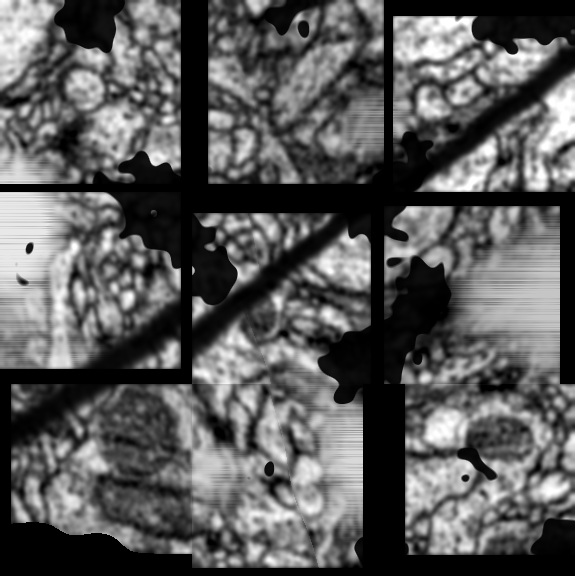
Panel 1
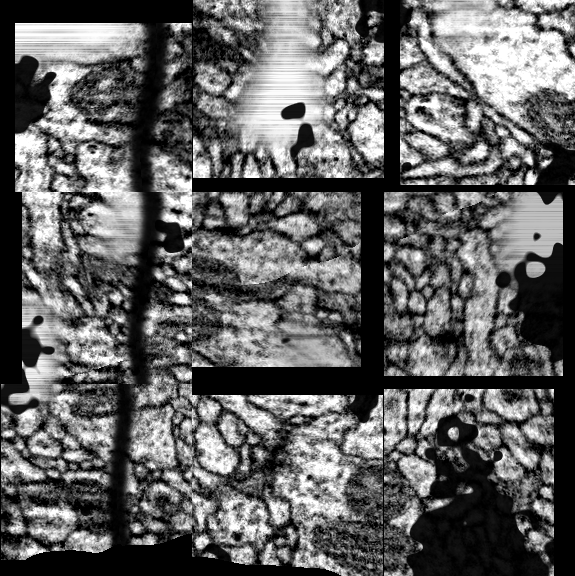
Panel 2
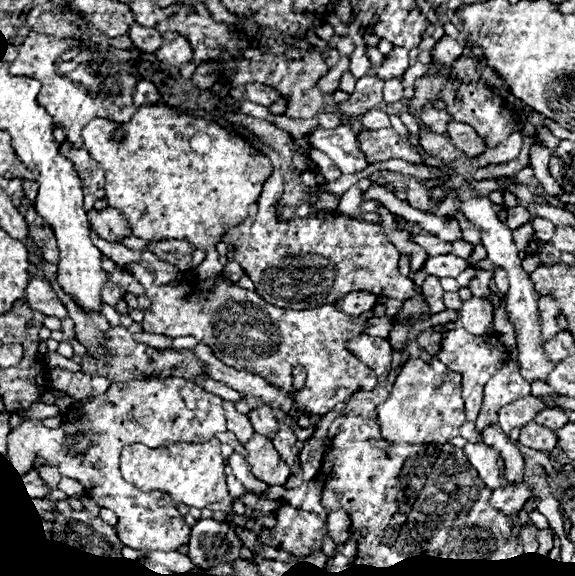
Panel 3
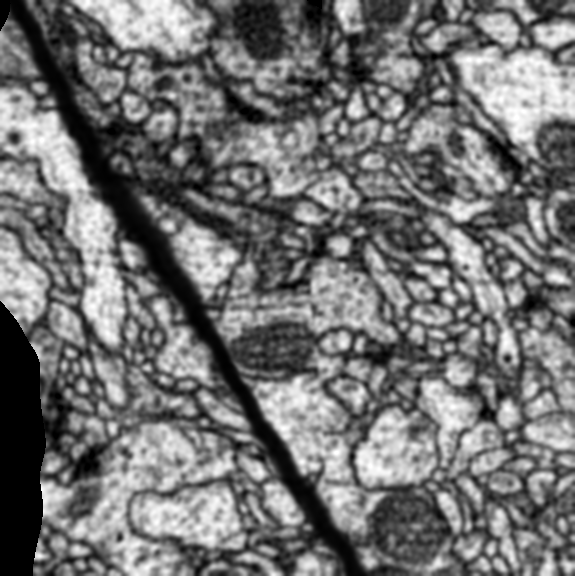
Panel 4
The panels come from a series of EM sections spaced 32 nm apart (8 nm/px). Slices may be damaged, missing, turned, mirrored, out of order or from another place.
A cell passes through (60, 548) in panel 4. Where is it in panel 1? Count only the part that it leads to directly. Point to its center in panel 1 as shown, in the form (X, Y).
(550, 457)

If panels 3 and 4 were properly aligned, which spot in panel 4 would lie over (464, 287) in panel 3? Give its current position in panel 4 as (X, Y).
(450, 339)

